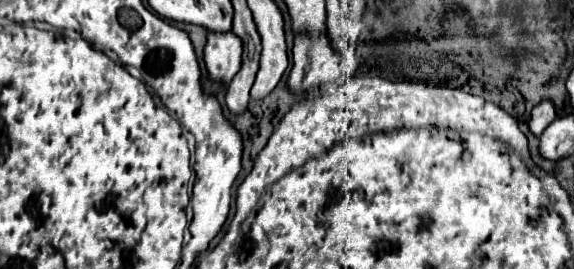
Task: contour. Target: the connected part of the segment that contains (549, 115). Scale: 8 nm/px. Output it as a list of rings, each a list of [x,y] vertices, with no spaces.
[[[542,99],[534,109],[532,109],[532,121],[530,121],[530,131],[534,135],[540,135],[556,117],[556,105],[550,99]]]

